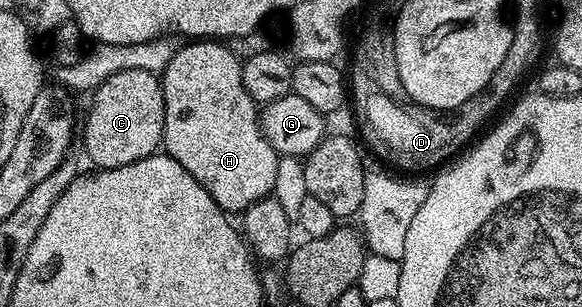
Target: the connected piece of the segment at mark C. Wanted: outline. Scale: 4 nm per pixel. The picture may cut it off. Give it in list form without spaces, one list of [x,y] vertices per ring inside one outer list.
[[[120,70],[120,74],[112,74],[89,97],[90,109],[86,112],[86,125],[80,128],[80,144],[86,147],[86,156],[95,169],[128,166],[132,162],[140,162],[140,158],[148,158],[159,151],[164,134],[164,90],[161,79],[148,70]]]

